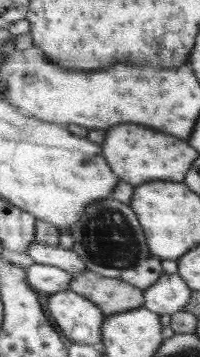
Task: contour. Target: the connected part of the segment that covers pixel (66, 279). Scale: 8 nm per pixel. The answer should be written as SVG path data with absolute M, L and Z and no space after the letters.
M35 263L28 270L31 286L49 295L69 290L75 278L73 273L59 266Z

